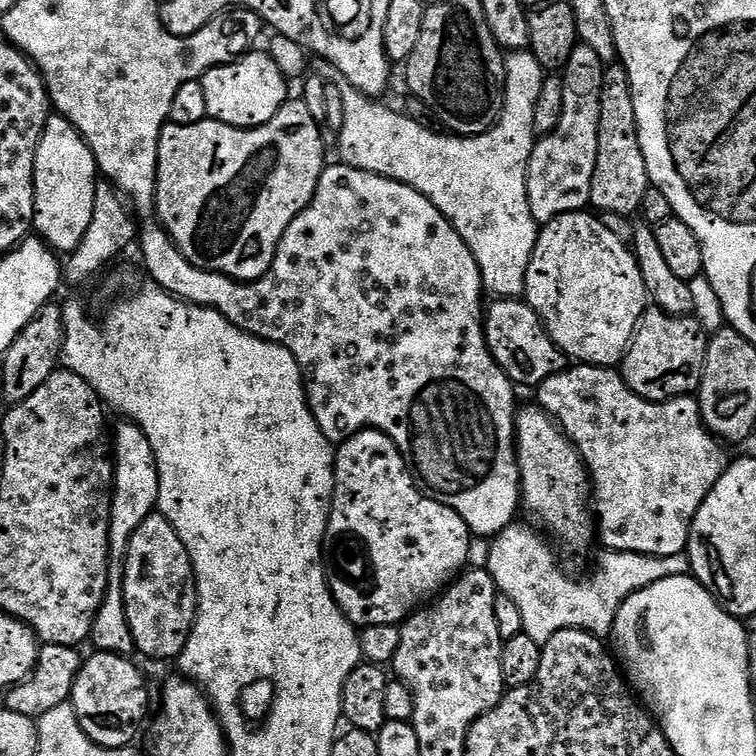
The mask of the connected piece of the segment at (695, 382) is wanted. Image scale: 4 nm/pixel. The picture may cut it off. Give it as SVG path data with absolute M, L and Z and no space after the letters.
M645 307L644 317L640 319L636 335L622 361L626 386L643 400L657 402L693 395L700 387L709 339L709 334L704 332L694 315L671 316L661 308Z

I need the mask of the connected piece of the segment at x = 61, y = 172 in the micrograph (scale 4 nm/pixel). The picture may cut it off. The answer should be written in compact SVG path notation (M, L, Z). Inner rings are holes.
M49 115L34 162L34 232L53 252L67 254L78 246L78 242L82 242L82 234L86 234L94 214L96 189L92 172L94 176L96 171L96 159L82 134L78 134L76 127L64 116Z

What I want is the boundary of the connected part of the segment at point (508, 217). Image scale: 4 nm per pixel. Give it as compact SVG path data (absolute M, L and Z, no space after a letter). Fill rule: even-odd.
M531 50L507 53L504 69L504 109L495 126L480 136L439 136L423 128L418 121L399 116L394 109L380 104L384 102L379 99L362 94L353 84L341 83L344 122L338 133L339 159L351 168L366 170L418 190L418 194L425 196L448 219L450 226L458 230L462 242L470 246L470 254L474 254L474 262L478 262L485 289L496 298L520 298L524 295L526 270L538 235L538 225L534 214L530 214L528 201L528 163L538 139L534 130L534 110L538 110L538 94L542 94L546 73Z

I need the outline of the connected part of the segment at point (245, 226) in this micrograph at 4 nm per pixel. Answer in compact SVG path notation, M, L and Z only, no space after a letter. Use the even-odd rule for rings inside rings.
M300 98L289 99L288 103L283 104L278 110L278 114L274 114L274 118L270 118L270 122L257 128L235 128L210 119L198 122L194 126L178 126L171 122L165 124L158 142L154 212L165 230L168 231L168 237L178 246L180 253L194 266L207 272L217 272L223 276L229 276L231 280L251 282L265 276L274 262L274 254L278 250L280 240L286 234L290 222L294 222L294 218L298 218L298 214L302 210L306 210L306 206L314 198L320 176L324 173L326 161L324 161L324 140L320 137L320 128L321 125L314 118L314 114L310 114L310 110L306 110L303 99Z

